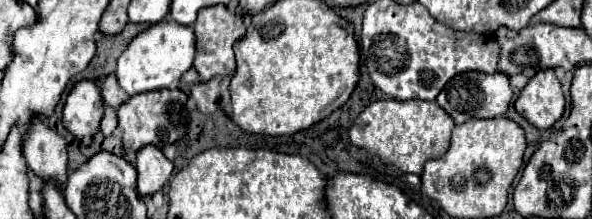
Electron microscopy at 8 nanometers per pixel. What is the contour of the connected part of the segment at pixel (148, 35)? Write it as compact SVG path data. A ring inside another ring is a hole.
M161 21L157 25L151 25L147 31L139 33L129 43L129 47L123 51L123 55L117 61L115 75L121 89L129 97L133 97L139 93L177 85L181 75L193 65L193 57L195 57L193 45L195 45L195 35L185 25L179 25L175 21Z

